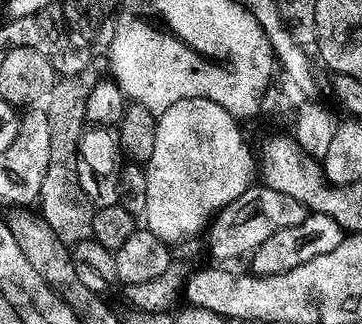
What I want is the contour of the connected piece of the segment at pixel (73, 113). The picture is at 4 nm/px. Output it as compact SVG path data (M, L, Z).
M95 60L80 74L55 81L44 109L48 116L48 128L52 128L52 153L48 155L48 172L44 172L44 184L38 197L42 211L40 217L46 222L63 247L74 248L89 239L93 232L92 222L95 207L88 200L84 188L80 188L78 175L78 145L82 131L87 129L86 105L92 88L103 81L101 61Z

